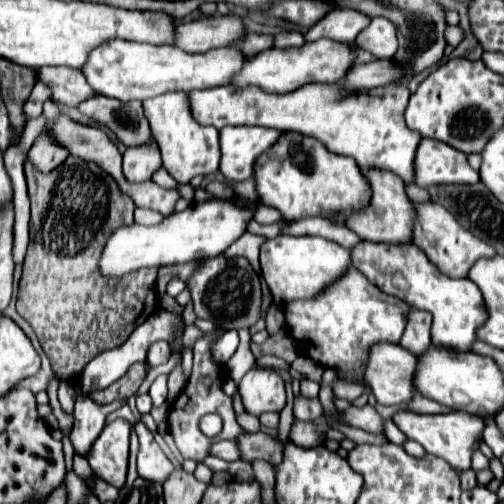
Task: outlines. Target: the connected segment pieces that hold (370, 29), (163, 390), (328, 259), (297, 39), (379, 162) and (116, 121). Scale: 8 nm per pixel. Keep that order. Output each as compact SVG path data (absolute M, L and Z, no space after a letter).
M373 18L371 24L357 36L357 46L369 50L377 58L395 56L397 32L387 18Z
M159 376L159 378L153 382L153 386L151 386L151 390L149 390L149 396L151 396L151 400L153 400L153 406L165 404L165 398L167 398L167 376Z
M281 234L273 240L265 240L261 246L261 272L273 294L275 304L287 304L291 300L313 298L325 286L335 282L349 266L351 256L343 246L329 242L321 236L287 236Z
M281 32L275 36L275 48L289 48L303 44L305 44L305 36L301 32Z
M339 82L335 84L305 84L303 88L297 88L295 92L287 94L271 94L271 92L259 92L259 88L243 88L243 92L231 92L227 86L219 88L209 88L209 90L195 90L187 94L191 100L191 114L195 120L203 126L265 126L265 128L275 128L275 130L295 130L305 136L313 136L321 140L327 150L335 154L343 154L353 158L359 168L387 168L401 176L405 182L413 180L413 158L415 150L419 146L419 132L407 128L403 120L403 112L407 108L409 100L409 88L373 88L367 92L339 92Z
M95 96L83 102L79 110L85 116L105 124L125 146L137 146L153 140L147 118L143 116L143 106L137 100L123 104L115 98Z

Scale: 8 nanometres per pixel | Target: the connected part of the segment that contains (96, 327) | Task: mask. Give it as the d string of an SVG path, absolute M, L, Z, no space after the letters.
M67 158L67 162L53 172L41 174L29 162L25 162L25 176L31 200L31 240L19 282L17 312L37 334L43 352L51 360L55 376L67 382L77 382L87 362L105 350L121 346L131 332L157 310L155 278L159 268L143 268L123 276L123 280L103 280L103 276L99 276L99 252L103 252L107 236L119 226L133 224L135 204L119 190L117 182L107 172L97 168L97 164Z

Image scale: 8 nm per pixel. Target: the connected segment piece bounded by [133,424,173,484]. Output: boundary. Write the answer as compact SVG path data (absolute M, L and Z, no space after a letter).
M135 424L133 430L139 436L139 446L141 446L139 456L137 456L139 476L145 480L163 484L165 478L173 472L173 464L163 454L163 450L159 448L159 444L155 442L153 434L147 430L145 424Z

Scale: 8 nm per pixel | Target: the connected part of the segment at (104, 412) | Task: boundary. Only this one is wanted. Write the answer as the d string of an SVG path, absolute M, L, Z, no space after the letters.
M77 396L75 402L75 424L71 430L71 444L75 448L75 454L87 458L87 448L91 448L91 444L99 438L99 432L105 426L105 420L109 414L113 414L115 410L127 403L127 399L114 401L105 406L95 404L89 396Z

